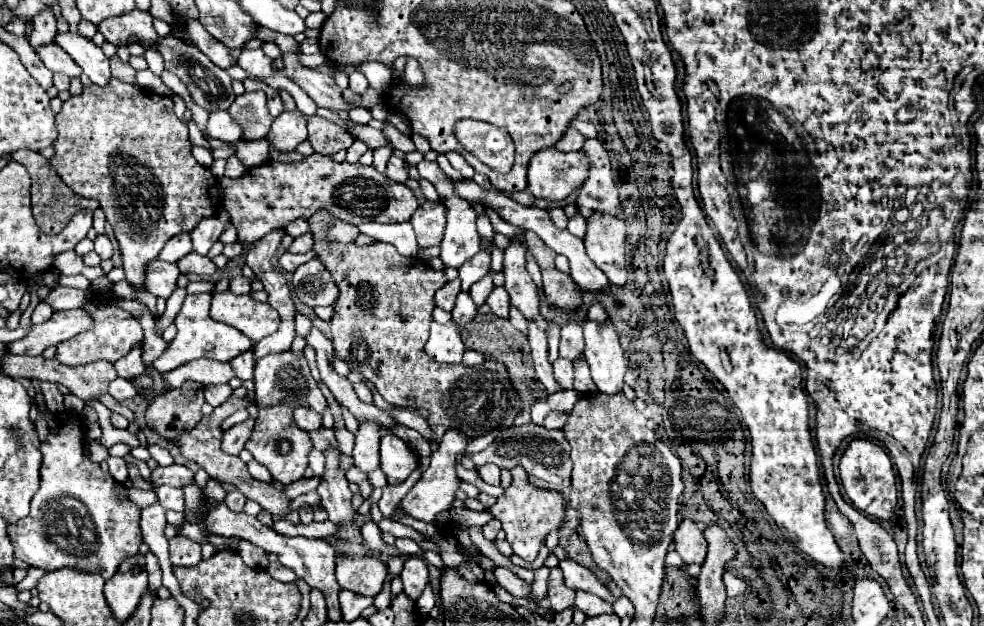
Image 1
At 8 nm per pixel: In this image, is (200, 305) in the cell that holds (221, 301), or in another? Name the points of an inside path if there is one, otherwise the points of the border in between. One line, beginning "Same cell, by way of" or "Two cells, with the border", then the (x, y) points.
Two cells, with the border (212, 295), (210, 316), (216, 322), (237, 328), (242, 334), (250, 338), (254, 344)

